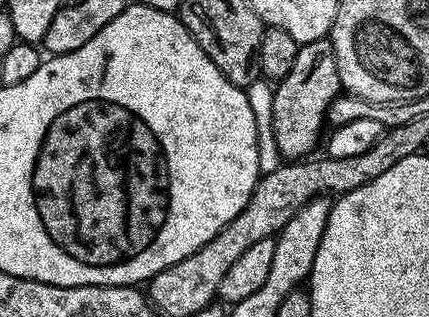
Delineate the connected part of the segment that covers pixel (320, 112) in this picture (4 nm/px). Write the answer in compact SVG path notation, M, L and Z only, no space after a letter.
M325 37L318 41L300 44L298 57L294 57L294 69L290 69L290 73L286 73L286 77L275 84L273 93L273 133L281 160L300 161L315 152L312 150L320 139L320 130L326 127L328 106L341 94L338 61L334 57L334 45L331 38Z

